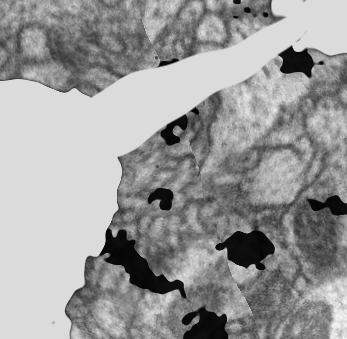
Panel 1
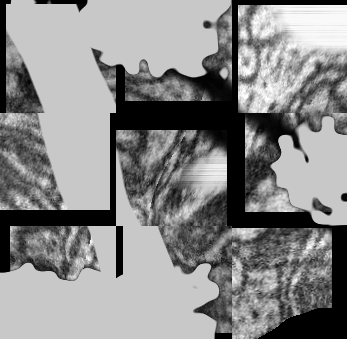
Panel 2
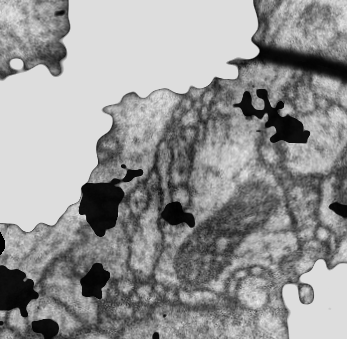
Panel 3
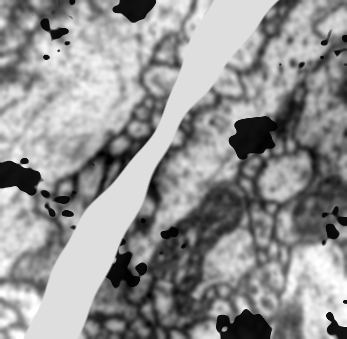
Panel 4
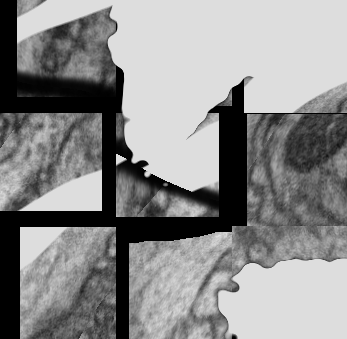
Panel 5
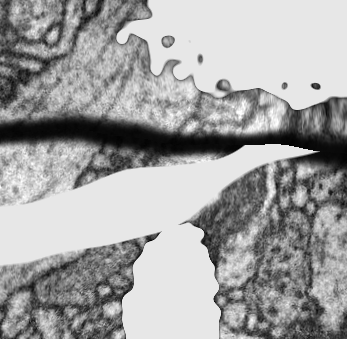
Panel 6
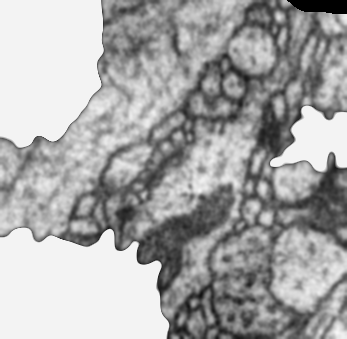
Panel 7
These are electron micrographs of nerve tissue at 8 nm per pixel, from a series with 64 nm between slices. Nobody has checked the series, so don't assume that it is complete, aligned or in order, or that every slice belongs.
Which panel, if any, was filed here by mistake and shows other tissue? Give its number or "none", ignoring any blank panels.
none

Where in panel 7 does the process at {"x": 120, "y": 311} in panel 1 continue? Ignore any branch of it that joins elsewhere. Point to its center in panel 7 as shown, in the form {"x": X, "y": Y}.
{"x": 131, "y": 162}

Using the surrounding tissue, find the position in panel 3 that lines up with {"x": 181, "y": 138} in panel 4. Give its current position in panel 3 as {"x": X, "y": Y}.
{"x": 205, "y": 124}

